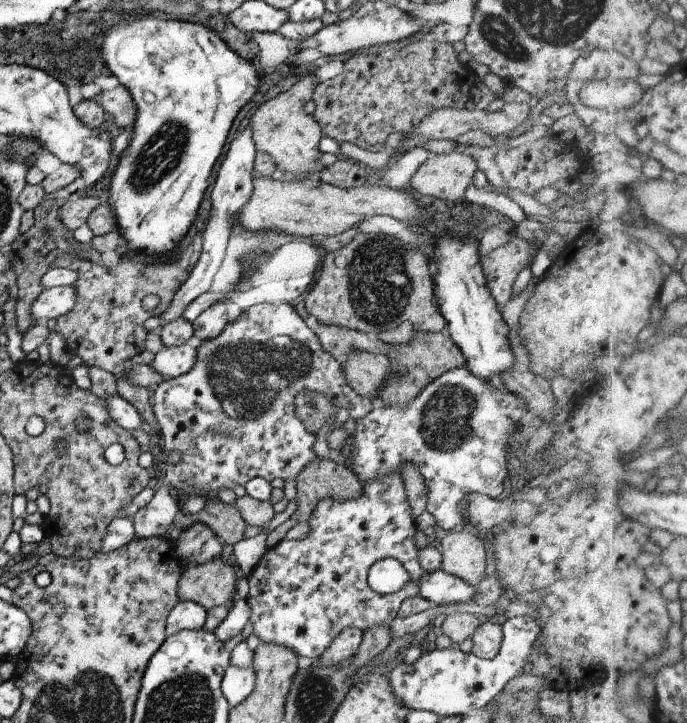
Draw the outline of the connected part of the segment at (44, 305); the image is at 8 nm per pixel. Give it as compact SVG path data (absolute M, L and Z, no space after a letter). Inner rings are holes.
M74 286L52 287L42 291L32 305L32 316L45 323L50 318L60 318L68 314L77 301Z

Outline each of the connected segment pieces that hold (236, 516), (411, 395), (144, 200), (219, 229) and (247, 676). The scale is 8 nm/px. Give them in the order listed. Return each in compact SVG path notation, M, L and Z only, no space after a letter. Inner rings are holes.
M206 497L204 508L192 517L207 524L222 544L232 544L233 546L244 539L247 522L234 505L229 505L220 501L218 497Z
M414 330L414 336L408 343L390 346L388 376L382 381L381 387L375 394L373 399L375 405L386 407L407 405L420 394L425 386L428 386L428 383L440 378L445 371L466 364L458 345L451 337L446 337L441 332L424 333Z
M152 14L127 18L123 23L114 25L103 36L102 48L106 68L131 92L132 100L137 108L136 118L132 126L130 144L123 150L116 170L114 170L110 178L110 187L105 197L105 202L115 216L115 223L117 224L116 230L124 238L124 242L127 242L127 248L138 250L138 252L146 252L146 254L151 254L152 256L164 255L168 252L174 258L176 257L176 253L173 250L176 248L176 244L186 236L190 226L194 222L194 218L196 218L196 212L198 212L198 208L202 204L202 200L204 200L204 192L208 188L208 178L210 178L210 174L212 174L212 170L214 170L214 166L216 166L216 162L218 162L218 158L220 158L220 154L224 150L224 144L226 144L228 132L232 128L232 122L234 122L236 114L258 92L258 86L262 84L262 80L258 77L251 62L235 54L220 39L216 32L200 24L160 20L160 18L154 18Z
M250 126L246 128L240 138L232 141L230 146L228 146L226 158L224 158L222 164L220 164L218 176L216 176L216 180L214 180L214 185L212 186L210 196L212 199L212 210L207 228L202 232L202 253L192 271L189 272L188 278L176 291L173 301L163 312L162 326L158 327L157 332L160 331L167 322L180 317L186 306L210 288L212 278L214 278L214 274L218 272L218 268L220 268L220 264L222 264L222 260L224 260L224 256L226 256L226 246L228 246L228 239L230 238L232 225L236 221L236 216L239 210L248 202L252 194L253 170L257 151Z
M253 664L246 668L230 665L224 673L221 691L232 707L244 702L254 690L257 674Z

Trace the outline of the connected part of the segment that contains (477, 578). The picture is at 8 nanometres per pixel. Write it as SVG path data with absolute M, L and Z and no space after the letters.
M462 529L442 531L439 551L444 556L441 568L477 587L486 576L487 542Z

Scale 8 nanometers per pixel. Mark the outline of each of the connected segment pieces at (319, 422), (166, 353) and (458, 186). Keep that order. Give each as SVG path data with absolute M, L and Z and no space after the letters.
M302 391L295 398L295 415L313 435L318 434L334 412L334 405L322 393Z
M190 345L177 347L163 347L154 356L152 368L163 377L163 380L170 380L186 374L196 362L197 348Z
M466 152L431 154L410 180L419 196L435 196L453 204L464 200L464 192L476 174L476 161Z

